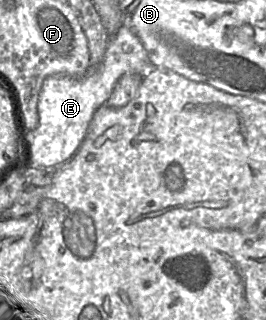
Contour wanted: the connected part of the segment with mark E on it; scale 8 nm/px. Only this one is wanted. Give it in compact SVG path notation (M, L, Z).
M126 26L109 38L102 62L83 77L49 76L42 85L38 101L39 123L34 131L29 131L32 169L57 168L68 162L81 146L95 112L106 105L117 81L127 73L144 74L151 66L146 49L141 40Z

